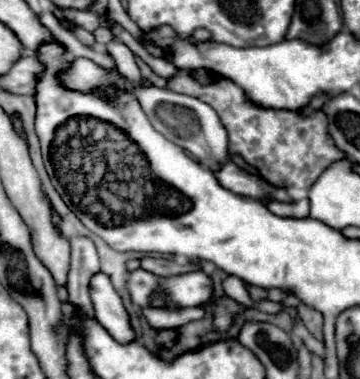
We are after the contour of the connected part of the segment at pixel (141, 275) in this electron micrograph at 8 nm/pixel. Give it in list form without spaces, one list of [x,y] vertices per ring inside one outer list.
[[[145,269],[131,271],[127,279],[127,291],[131,295],[131,301],[141,307],[165,307],[161,299],[151,299],[151,293],[157,289],[157,283],[159,277]]]

